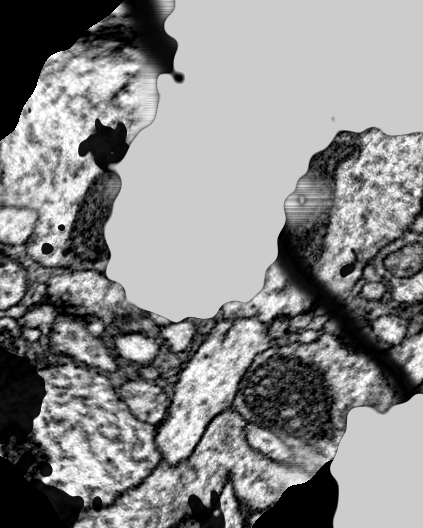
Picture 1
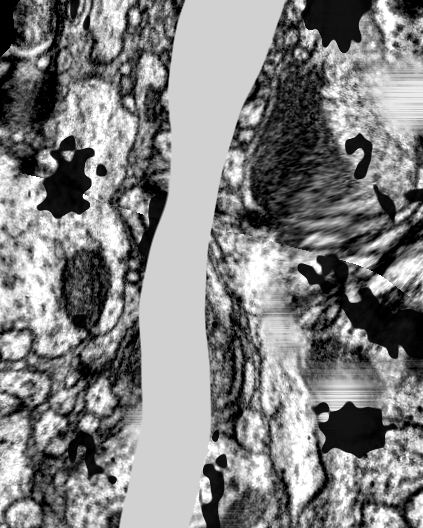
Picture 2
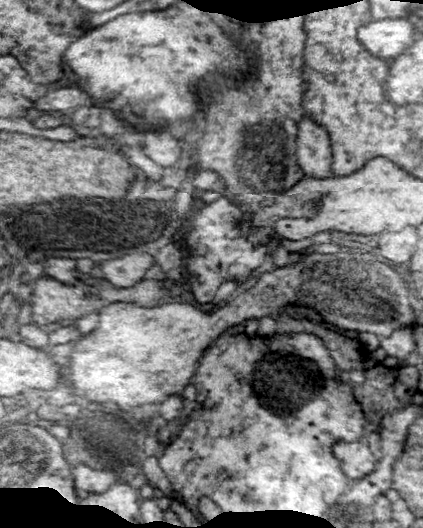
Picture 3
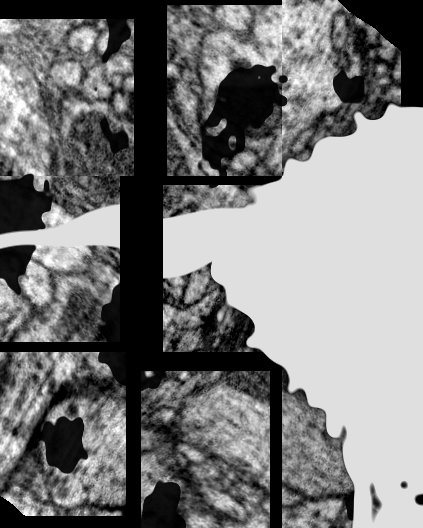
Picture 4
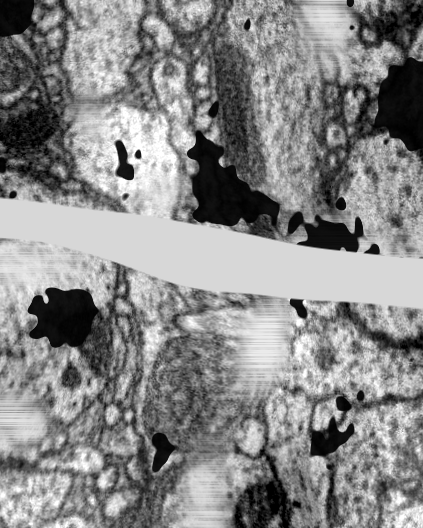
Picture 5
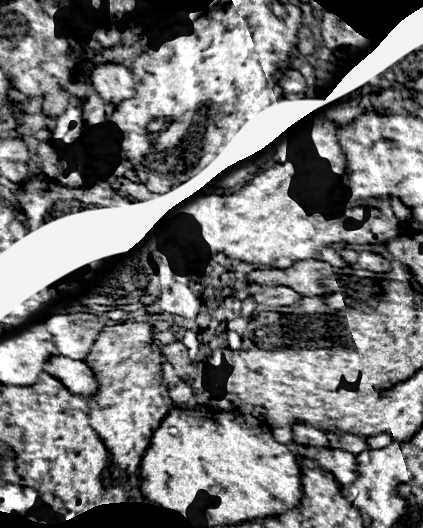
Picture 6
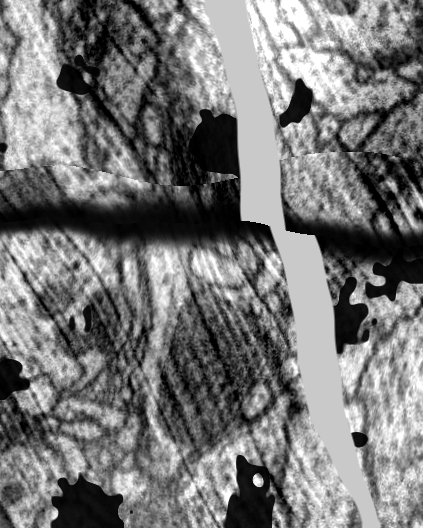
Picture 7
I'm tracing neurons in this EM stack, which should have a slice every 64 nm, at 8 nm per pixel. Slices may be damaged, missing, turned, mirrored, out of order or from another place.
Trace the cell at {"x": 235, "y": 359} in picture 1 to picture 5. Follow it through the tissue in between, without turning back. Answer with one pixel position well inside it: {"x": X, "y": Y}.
{"x": 305, "y": 474}

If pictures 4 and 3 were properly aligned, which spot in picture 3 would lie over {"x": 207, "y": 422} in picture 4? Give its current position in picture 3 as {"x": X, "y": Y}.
{"x": 106, "y": 160}

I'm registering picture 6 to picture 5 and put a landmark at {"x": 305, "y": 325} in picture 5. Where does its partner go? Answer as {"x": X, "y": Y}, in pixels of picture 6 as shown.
{"x": 170, "y": 359}

